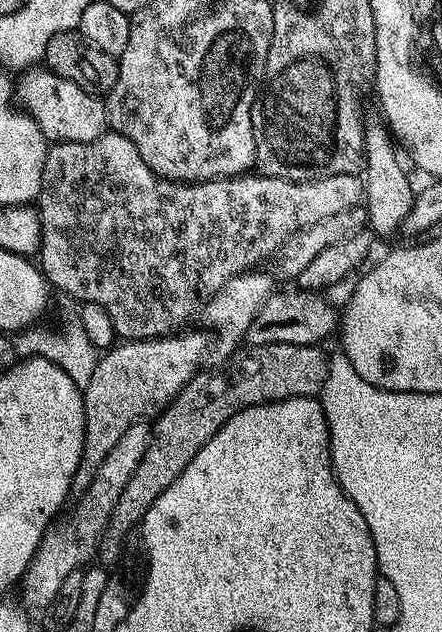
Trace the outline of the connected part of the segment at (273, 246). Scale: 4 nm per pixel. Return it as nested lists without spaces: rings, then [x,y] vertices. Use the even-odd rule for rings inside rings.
[[[107,131],[94,141],[60,141],[51,144],[46,150],[46,162],[42,172],[42,186],[38,192],[36,208],[42,224],[42,246],[40,250],[40,268],[46,275],[47,282],[55,290],[75,297],[78,303],[99,304],[108,313],[112,327],[119,338],[128,341],[148,341],[155,337],[168,337],[177,334],[190,316],[197,314],[230,277],[253,270],[261,261],[269,262],[277,253],[284,239],[312,223],[320,223],[327,215],[336,215],[339,211],[348,211],[362,205],[364,201],[364,181],[357,173],[348,175],[328,175],[314,181],[289,181],[279,177],[261,175],[239,175],[217,181],[169,181],[167,177],[158,177],[144,163],[140,151],[124,135]]]

